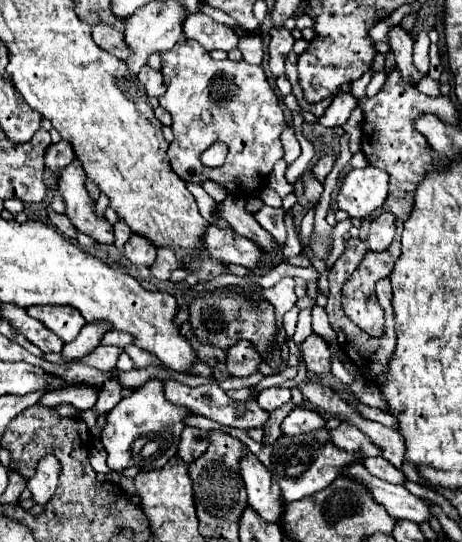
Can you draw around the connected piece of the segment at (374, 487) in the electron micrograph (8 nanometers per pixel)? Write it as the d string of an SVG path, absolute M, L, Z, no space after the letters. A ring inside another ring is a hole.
M356 463L354 467L346 467L344 475L350 475L350 477L356 477L358 481L362 481L366 485L366 489L374 495L374 499L378 503L382 503L386 507L386 511L390 515L394 515L396 519L406 519L406 521L420 525L420 523L428 523L432 517L436 517L426 501L412 495L402 485L392 485L382 479L374 479L374 475L370 475L366 471L366 467L360 463Z

